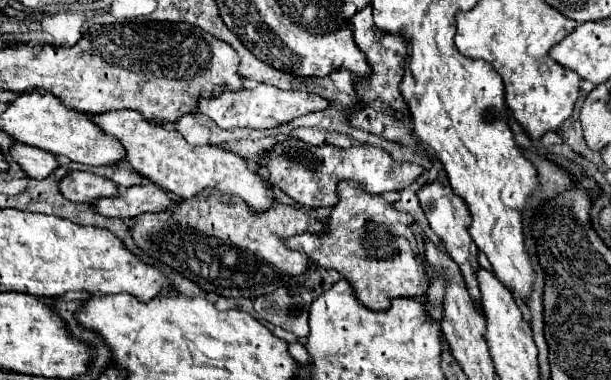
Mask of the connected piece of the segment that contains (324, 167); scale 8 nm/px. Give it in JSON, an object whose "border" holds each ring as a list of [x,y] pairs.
{"border":[[[287,138],[283,142],[277,142],[271,150],[261,152],[261,160],[263,168],[269,172],[267,182],[283,190],[287,196],[291,196],[295,204],[307,208],[335,206],[339,200],[337,182],[341,180],[355,180],[363,186],[365,192],[381,194],[387,190],[403,190],[423,172],[423,168],[417,164],[395,162],[387,152],[375,146],[365,146],[365,144],[349,148],[339,148],[333,144],[313,146],[297,138]]]}

